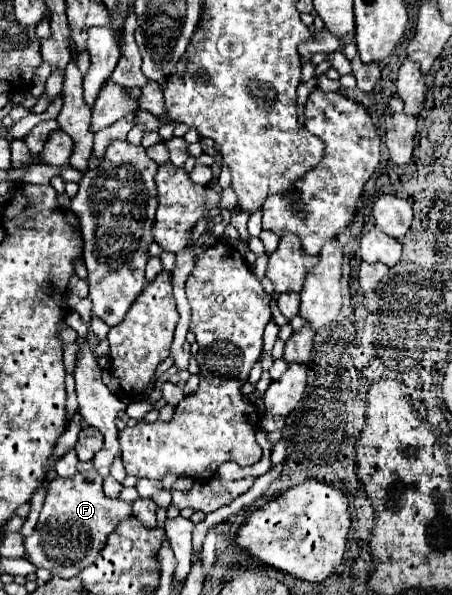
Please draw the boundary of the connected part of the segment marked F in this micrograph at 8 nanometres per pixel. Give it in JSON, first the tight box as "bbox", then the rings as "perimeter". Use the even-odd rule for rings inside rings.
{"bbox":[24,470,132,576],"perimeter":[[[86,470],[74,474],[72,478],[56,476],[50,482],[40,514],[42,520],[36,524],[34,534],[26,538],[24,558],[36,568],[46,568],[52,574],[76,576],[98,558],[100,550],[106,546],[108,534],[120,524],[120,520],[130,518],[132,504],[118,498],[106,498],[100,474],[96,474],[96,470]]]}

